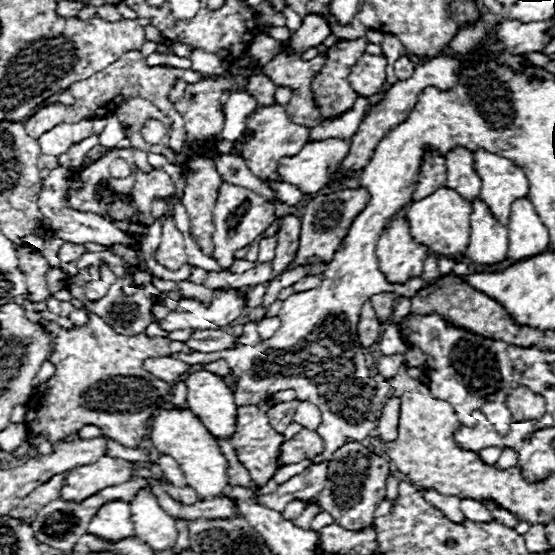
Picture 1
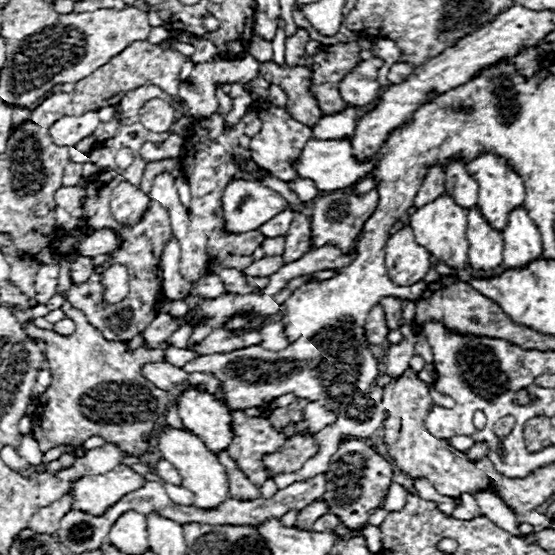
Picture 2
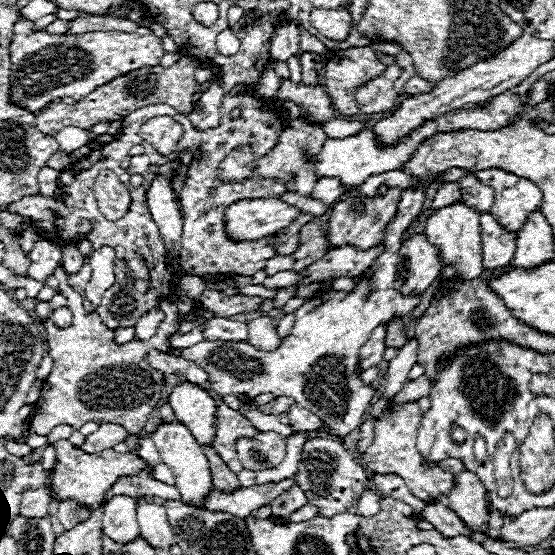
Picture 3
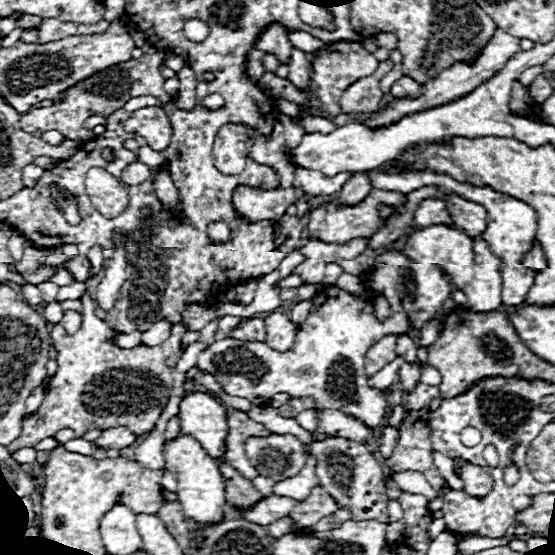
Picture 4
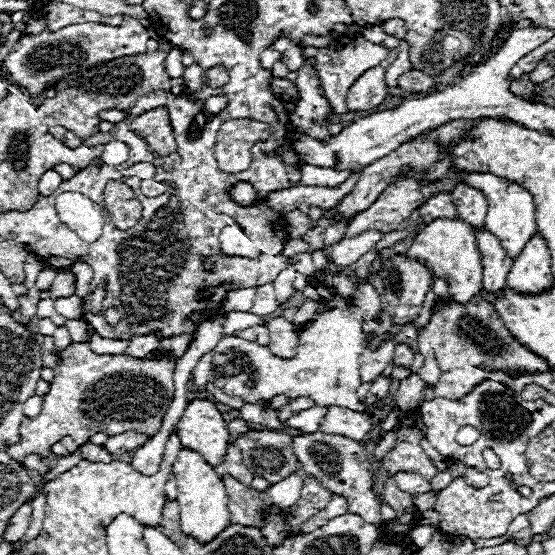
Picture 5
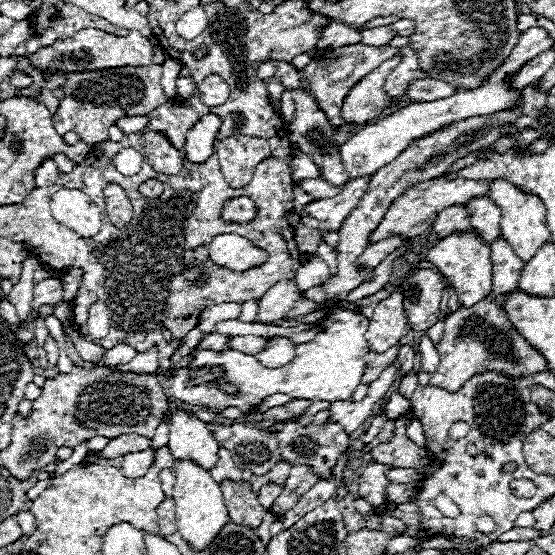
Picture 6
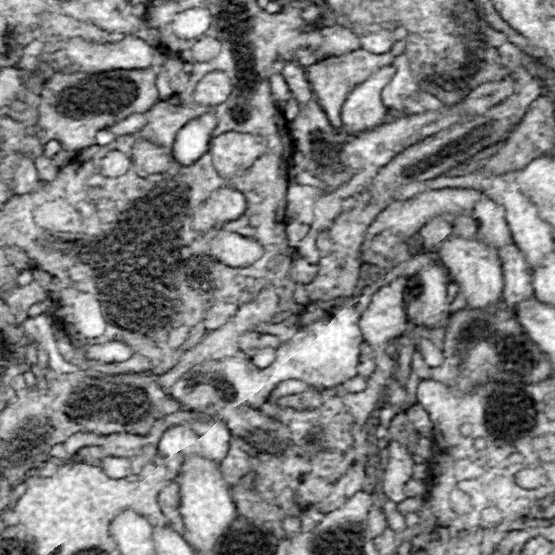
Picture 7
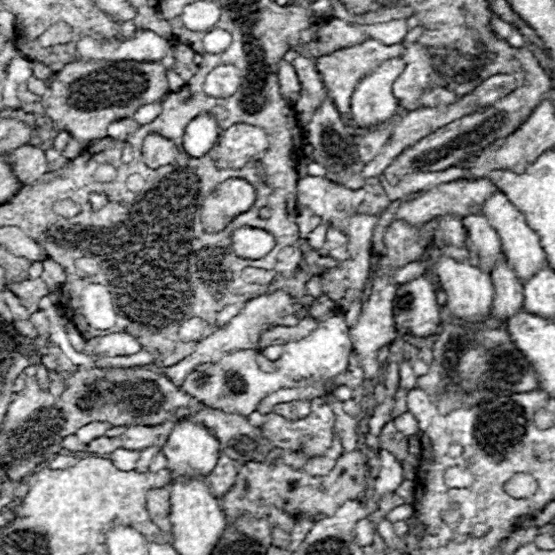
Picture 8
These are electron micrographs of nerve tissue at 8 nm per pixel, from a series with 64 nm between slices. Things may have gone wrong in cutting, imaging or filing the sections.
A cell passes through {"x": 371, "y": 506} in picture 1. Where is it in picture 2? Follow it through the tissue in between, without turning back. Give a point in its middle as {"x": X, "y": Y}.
{"x": 357, "y": 480}

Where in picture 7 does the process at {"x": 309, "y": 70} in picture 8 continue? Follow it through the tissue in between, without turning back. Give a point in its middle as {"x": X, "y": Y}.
{"x": 301, "y": 90}

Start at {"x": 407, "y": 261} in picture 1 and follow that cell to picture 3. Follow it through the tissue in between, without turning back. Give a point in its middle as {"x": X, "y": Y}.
{"x": 419, "y": 266}

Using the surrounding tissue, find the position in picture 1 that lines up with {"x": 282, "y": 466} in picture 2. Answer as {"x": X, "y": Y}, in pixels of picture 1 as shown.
{"x": 281, "y": 462}

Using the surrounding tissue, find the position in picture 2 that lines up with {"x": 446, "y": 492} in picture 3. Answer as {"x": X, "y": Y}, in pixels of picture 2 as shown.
{"x": 469, "y": 483}

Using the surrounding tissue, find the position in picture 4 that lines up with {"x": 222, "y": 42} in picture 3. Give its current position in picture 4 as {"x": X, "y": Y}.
{"x": 191, "y": 30}

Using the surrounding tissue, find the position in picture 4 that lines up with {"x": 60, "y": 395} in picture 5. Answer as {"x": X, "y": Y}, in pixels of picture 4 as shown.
{"x": 63, "y": 387}

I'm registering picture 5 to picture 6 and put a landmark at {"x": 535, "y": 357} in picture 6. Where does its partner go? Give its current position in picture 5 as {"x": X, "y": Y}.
{"x": 530, "y": 363}

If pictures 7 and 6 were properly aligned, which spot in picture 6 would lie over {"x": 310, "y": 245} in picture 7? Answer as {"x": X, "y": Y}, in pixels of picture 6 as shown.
{"x": 324, "y": 248}

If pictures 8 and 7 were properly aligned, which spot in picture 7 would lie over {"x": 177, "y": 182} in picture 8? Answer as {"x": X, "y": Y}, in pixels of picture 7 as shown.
{"x": 166, "y": 190}

